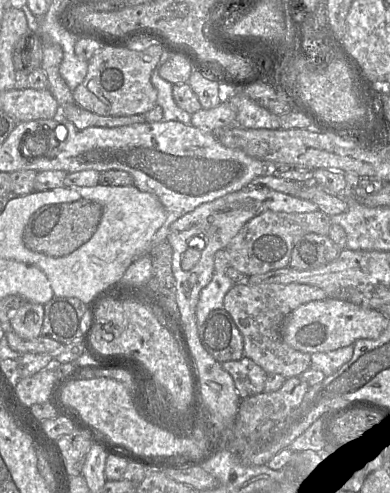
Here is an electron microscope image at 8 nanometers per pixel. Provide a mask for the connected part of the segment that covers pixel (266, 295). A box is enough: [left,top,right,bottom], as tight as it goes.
[223,284,327,379]

